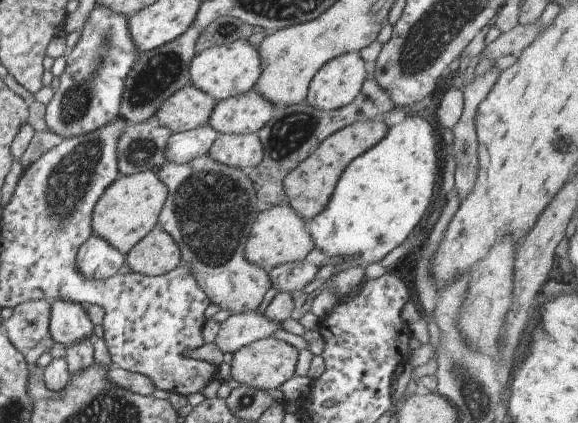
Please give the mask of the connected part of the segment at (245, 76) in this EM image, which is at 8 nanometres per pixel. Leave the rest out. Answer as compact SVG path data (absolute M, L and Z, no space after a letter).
M240 39L233 41L232 44L207 48L197 54L190 65L191 85L209 93L216 102L251 91L261 76L262 58L258 46L253 46L248 39Z

